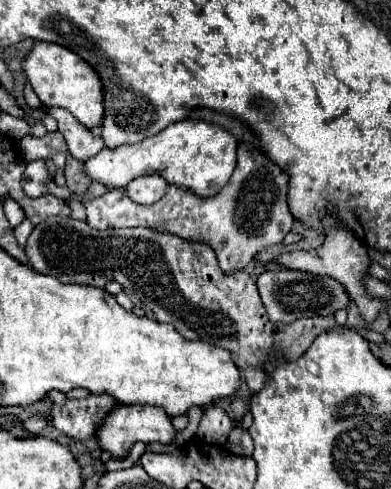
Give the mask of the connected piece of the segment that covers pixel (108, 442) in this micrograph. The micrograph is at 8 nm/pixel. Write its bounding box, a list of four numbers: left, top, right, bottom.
[98,404,176,460]

